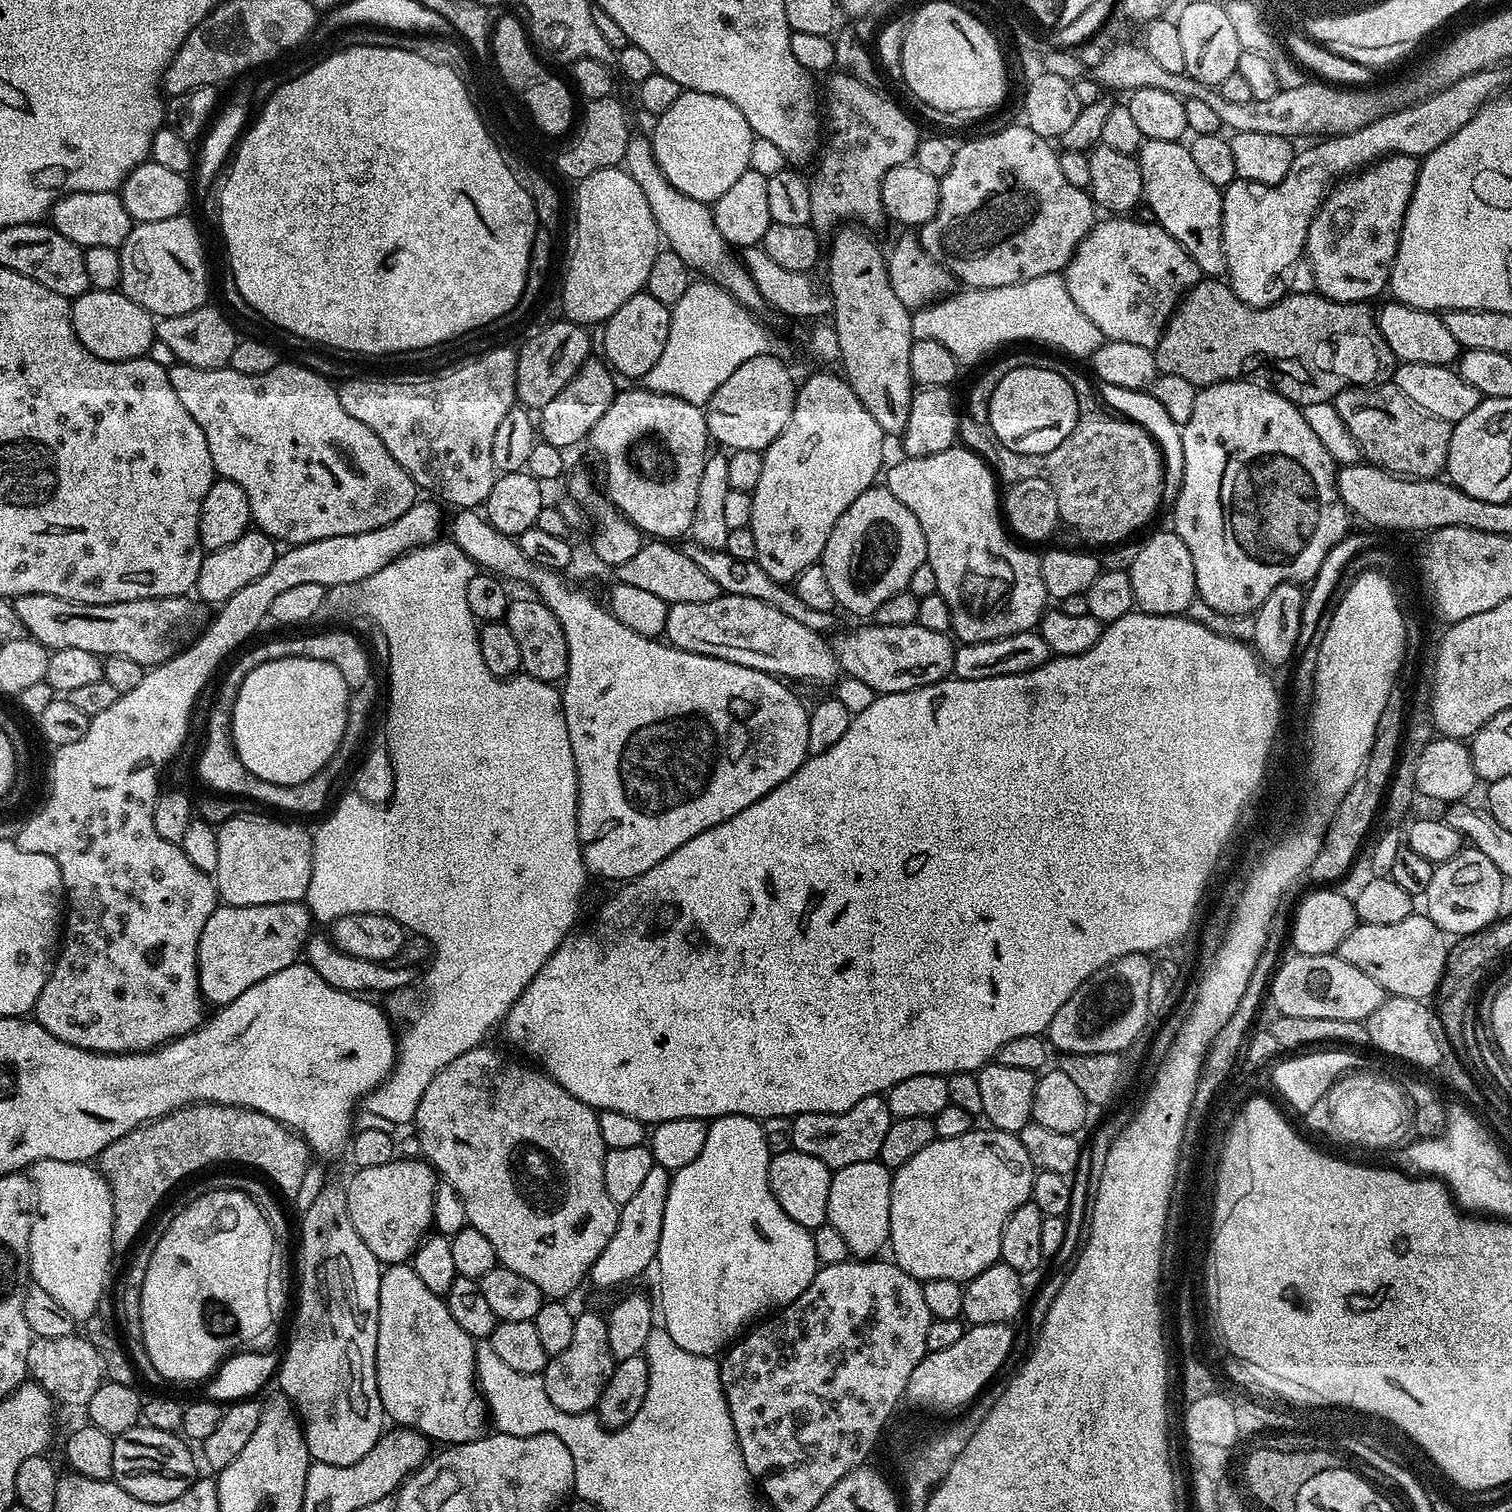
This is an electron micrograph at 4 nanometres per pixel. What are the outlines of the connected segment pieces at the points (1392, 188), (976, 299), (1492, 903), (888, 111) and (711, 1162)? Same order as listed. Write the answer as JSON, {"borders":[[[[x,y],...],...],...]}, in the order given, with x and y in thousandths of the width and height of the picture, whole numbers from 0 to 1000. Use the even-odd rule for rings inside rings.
{"borders":[[[[917,103],[915,106],[904,109],[896,115],[892,115],[876,130],[872,139],[869,142],[865,153],[864,174],[868,179],[869,190],[878,198],[888,201],[898,201],[907,199],[913,192],[919,190],[922,171],[925,168],[926,153],[933,131],[935,128],[939,109],[936,103]]],[[[703,182],[687,183],[679,187],[673,187],[671,189],[662,190],[647,190],[645,192],[635,192],[633,196],[628,195],[621,200],[617,200],[614,203],[604,206],[604,225],[617,225],[626,230],[632,238],[633,241],[646,241],[655,230],[661,228],[667,228],[669,225],[683,225],[685,228],[691,228],[693,230],[699,230],[706,235],[717,235],[721,237],[724,231],[731,227],[729,221],[710,202],[710,197],[708,197],[708,192],[705,192]]],[[[973,560],[966,560],[966,563],[958,569],[950,571],[948,577],[950,580],[956,579],[956,581],[960,583],[954,585],[953,587],[948,586],[944,588],[943,593],[944,595],[945,595],[945,599],[947,600],[946,603],[948,606],[960,606],[963,601],[966,601],[966,604],[971,606],[968,614],[969,617],[977,616],[982,614],[983,611],[989,610],[993,603],[992,600],[995,598],[996,583],[991,575],[991,573],[988,573],[988,570],[985,570],[985,567],[980,565],[980,562]]],[[[552,50],[547,51],[548,56],[545,58],[545,66],[548,68],[547,90],[534,123],[536,150],[542,155],[550,154],[556,147],[566,146],[575,149],[583,146],[583,118],[591,110],[601,108],[610,92],[605,81],[591,67],[587,66],[584,60],[567,54],[564,50]]],[[[497,738],[473,739],[468,743],[467,756],[464,757],[464,761],[462,763],[462,766],[459,766],[459,769],[456,769],[456,771],[451,771],[448,774],[444,776],[442,782],[440,798],[438,800],[438,819],[435,821],[433,834],[433,838],[435,839],[437,838],[435,868],[436,870],[437,868],[439,870],[439,874],[438,874],[439,880],[443,882],[443,885],[446,885],[446,888],[448,888],[448,890],[451,890],[451,893],[456,893],[456,896],[473,897],[474,896],[478,895],[490,883],[489,878],[491,876],[497,876],[498,875],[497,870],[503,872],[511,866],[519,865],[521,862],[525,861],[525,858],[528,858],[528,856],[530,856],[530,853],[533,853],[533,851],[536,851],[536,848],[538,848],[540,845],[541,834],[536,814],[528,811],[528,808],[525,808],[525,806],[522,806],[522,803],[520,803],[520,800],[517,800],[517,798],[515,798],[508,784],[509,761],[508,762],[508,751],[505,749],[505,746],[506,744]]]]}

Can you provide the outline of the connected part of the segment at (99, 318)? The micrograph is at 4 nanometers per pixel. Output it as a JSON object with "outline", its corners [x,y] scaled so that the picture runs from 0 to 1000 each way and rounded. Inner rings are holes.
{"outline":[[[59,192],[47,199],[46,203],[50,222],[60,234],[68,238],[91,238],[97,236],[98,230],[103,222],[102,210],[81,193]]]}

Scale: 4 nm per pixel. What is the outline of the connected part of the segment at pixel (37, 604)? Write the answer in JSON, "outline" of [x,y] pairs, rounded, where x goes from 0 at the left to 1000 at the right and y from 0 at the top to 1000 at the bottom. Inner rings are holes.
{"outline":[[[20,393],[10,395],[9,399],[17,419],[29,429],[60,430],[67,435],[80,434],[97,443],[116,433],[120,425],[118,415],[124,413],[123,397],[122,394],[108,394],[106,397],[50,399],[30,393]]]}

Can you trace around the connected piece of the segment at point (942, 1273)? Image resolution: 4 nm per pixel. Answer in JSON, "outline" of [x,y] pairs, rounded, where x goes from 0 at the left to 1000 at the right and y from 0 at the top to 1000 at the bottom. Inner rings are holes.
{"outline":[[[655,745],[646,745],[639,750],[634,750],[634,753],[618,753],[607,761],[601,768],[594,773],[592,773],[590,778],[590,789],[589,790],[589,813],[587,814],[587,823],[589,823],[589,833],[599,843],[602,843],[607,847],[617,847],[618,845],[628,845],[640,848],[644,847],[649,840],[652,840],[655,836],[661,833],[661,825],[663,824],[663,811],[665,806],[677,796],[683,793],[683,783],[685,782],[686,773],[681,769],[681,763],[679,763],[679,759],[676,758],[674,751],[663,749]]]}

